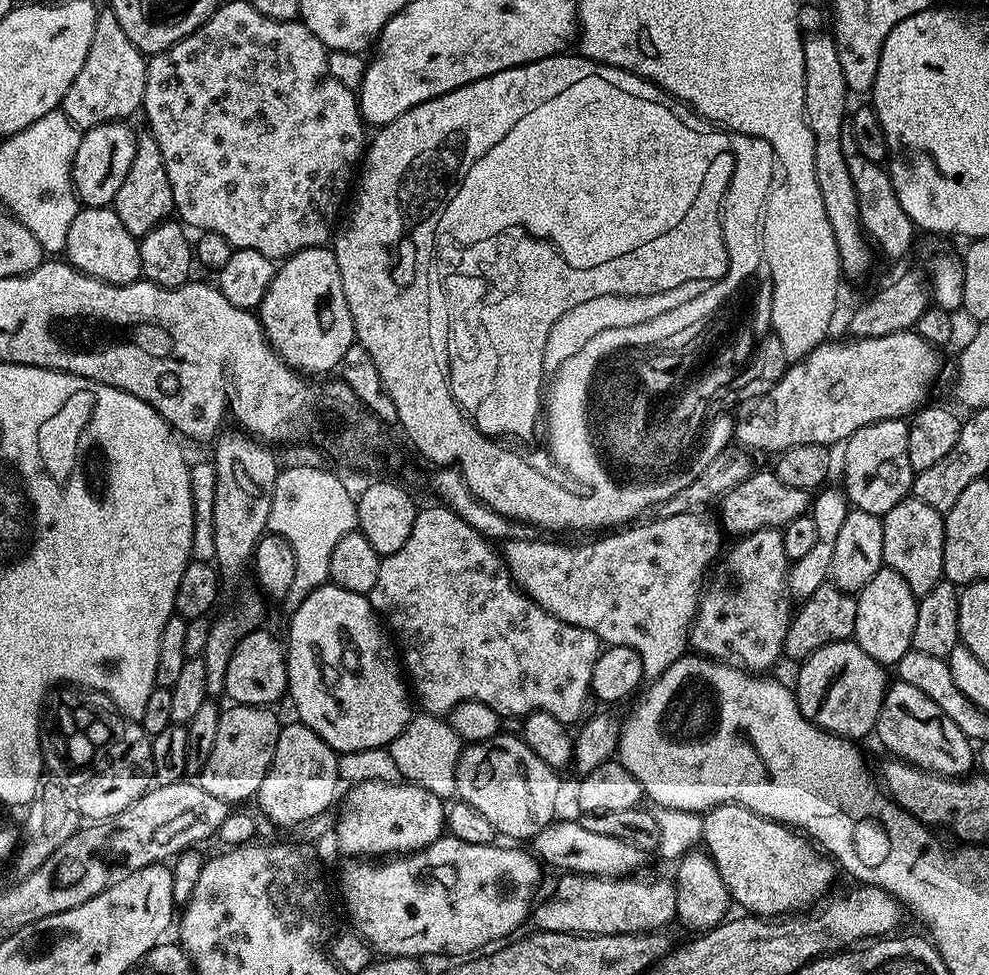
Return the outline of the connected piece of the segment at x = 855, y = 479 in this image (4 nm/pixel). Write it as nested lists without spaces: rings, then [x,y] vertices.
[[[907,419],[879,420],[865,428],[859,428],[848,437],[844,448],[844,481],[842,487],[853,509],[887,517],[892,509],[905,503],[912,491],[913,471],[908,453]]]

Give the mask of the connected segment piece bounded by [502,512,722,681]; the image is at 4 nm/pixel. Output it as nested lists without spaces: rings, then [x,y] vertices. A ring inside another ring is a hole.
[[[693,512],[682,515],[660,516],[657,517],[658,520],[646,524],[634,524],[630,527],[603,535],[606,537],[600,540],[588,544],[580,544],[578,546],[542,542],[540,538],[533,540],[510,540],[503,545],[502,555],[504,563],[508,566],[508,572],[515,583],[519,585],[536,604],[542,606],[548,613],[554,614],[560,621],[590,630],[590,632],[595,634],[605,645],[620,645],[626,646],[628,649],[633,649],[639,654],[642,660],[645,679],[653,681],[660,677],[678,658],[687,653],[692,620],[696,616],[696,604],[702,590],[703,580],[707,575],[708,569],[715,563],[715,560],[719,557],[722,550],[722,547],[720,548],[720,536],[722,537],[722,532],[719,525],[713,519],[711,521],[700,515],[702,514]]]

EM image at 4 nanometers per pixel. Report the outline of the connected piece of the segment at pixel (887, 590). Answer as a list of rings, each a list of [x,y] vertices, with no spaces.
[[[887,566],[880,568],[856,596],[858,614],[854,639],[857,646],[880,664],[894,666],[912,648],[917,603],[918,597],[912,593],[910,586],[906,586],[902,574]]]

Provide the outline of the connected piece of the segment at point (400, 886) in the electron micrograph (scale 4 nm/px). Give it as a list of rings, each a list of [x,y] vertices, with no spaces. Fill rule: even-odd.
[[[445,834],[430,846],[417,852],[410,852],[407,856],[384,858],[379,862],[373,862],[368,858],[345,859],[344,865],[340,868],[340,896],[344,899],[344,908],[348,911],[349,918],[352,919],[351,927],[381,957],[464,958],[511,937],[513,935],[511,932],[523,920],[529,919],[534,901],[537,899],[536,887],[540,884],[542,865],[531,851],[524,849],[523,852],[520,849],[523,847],[500,847],[499,843],[474,846],[470,842],[462,842]]]

